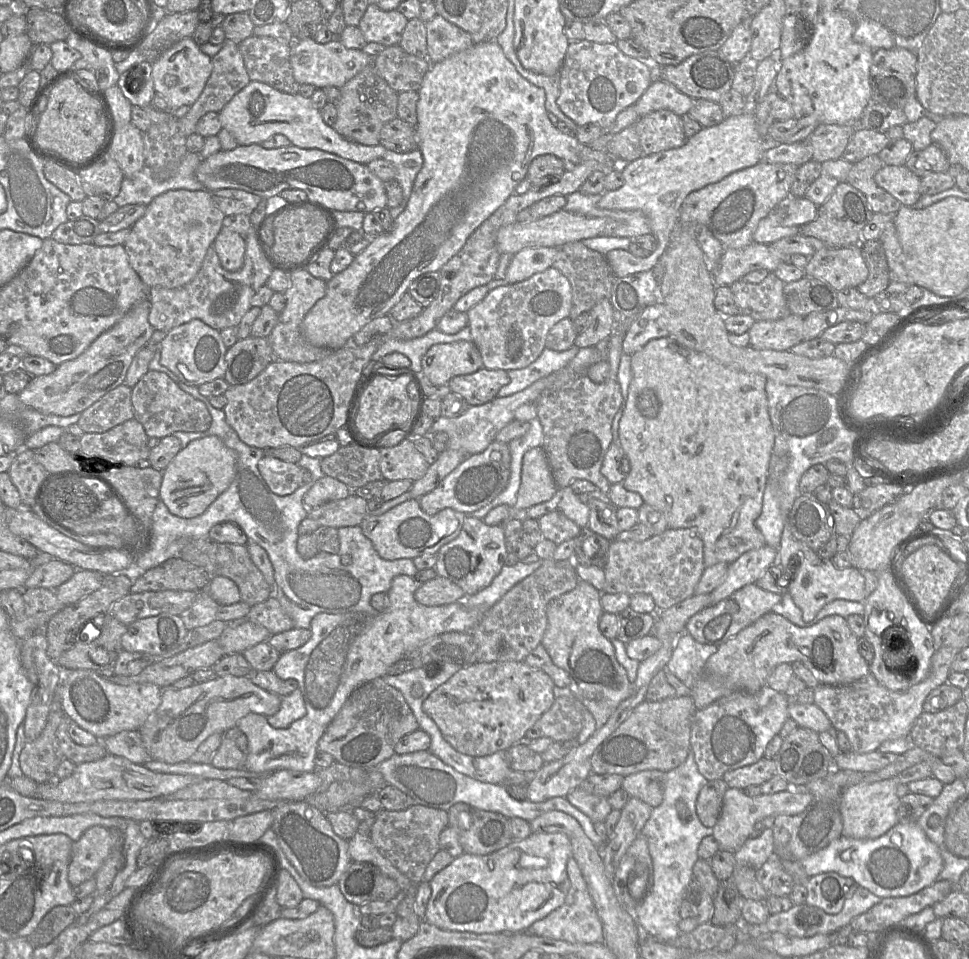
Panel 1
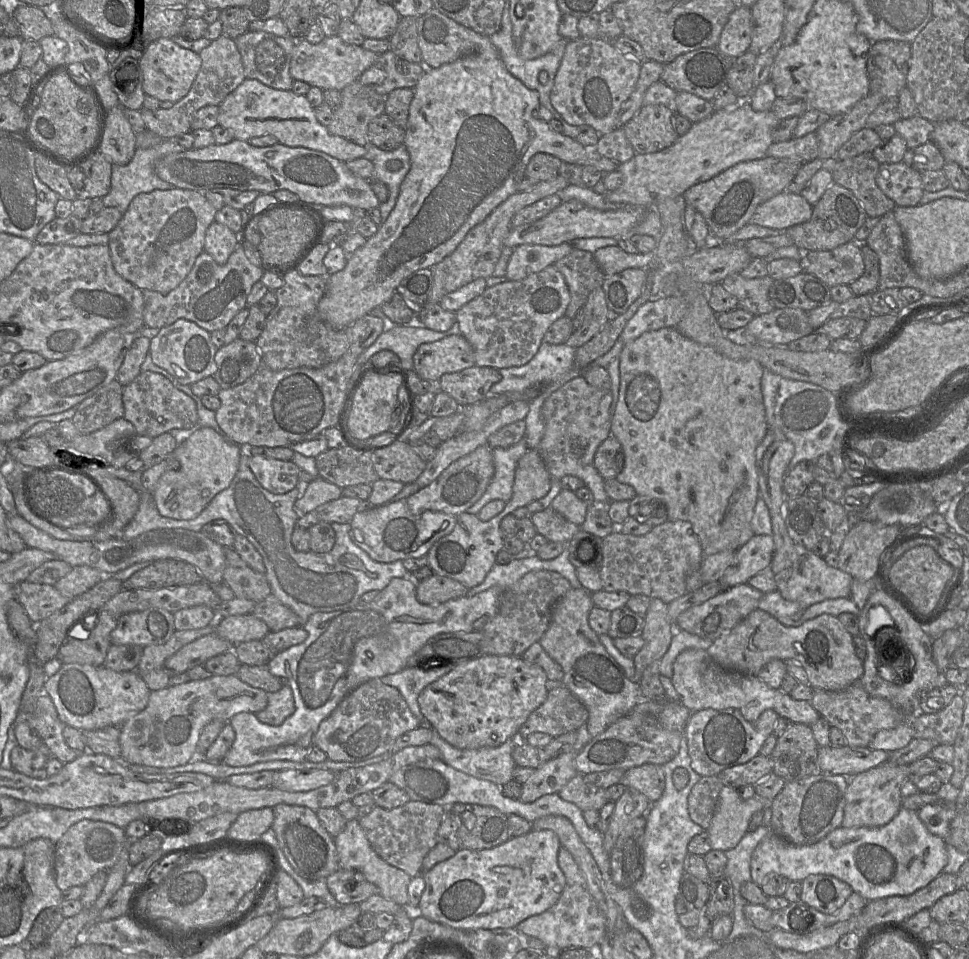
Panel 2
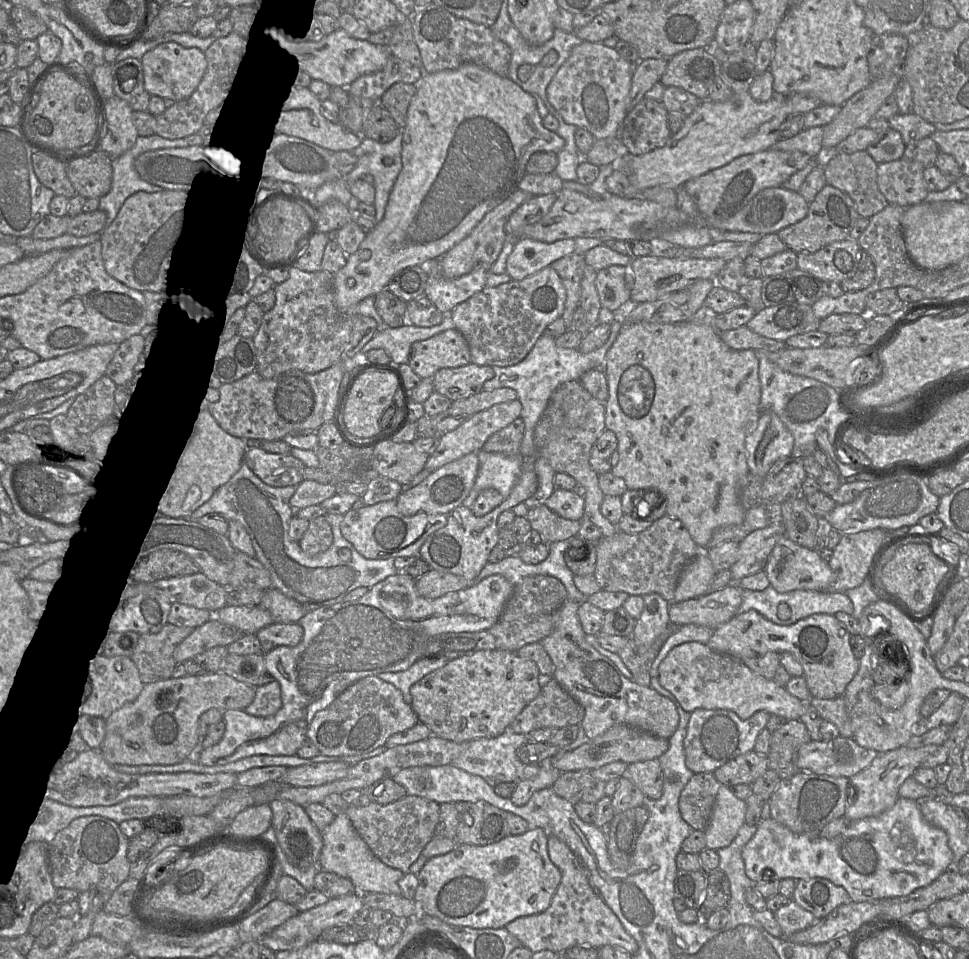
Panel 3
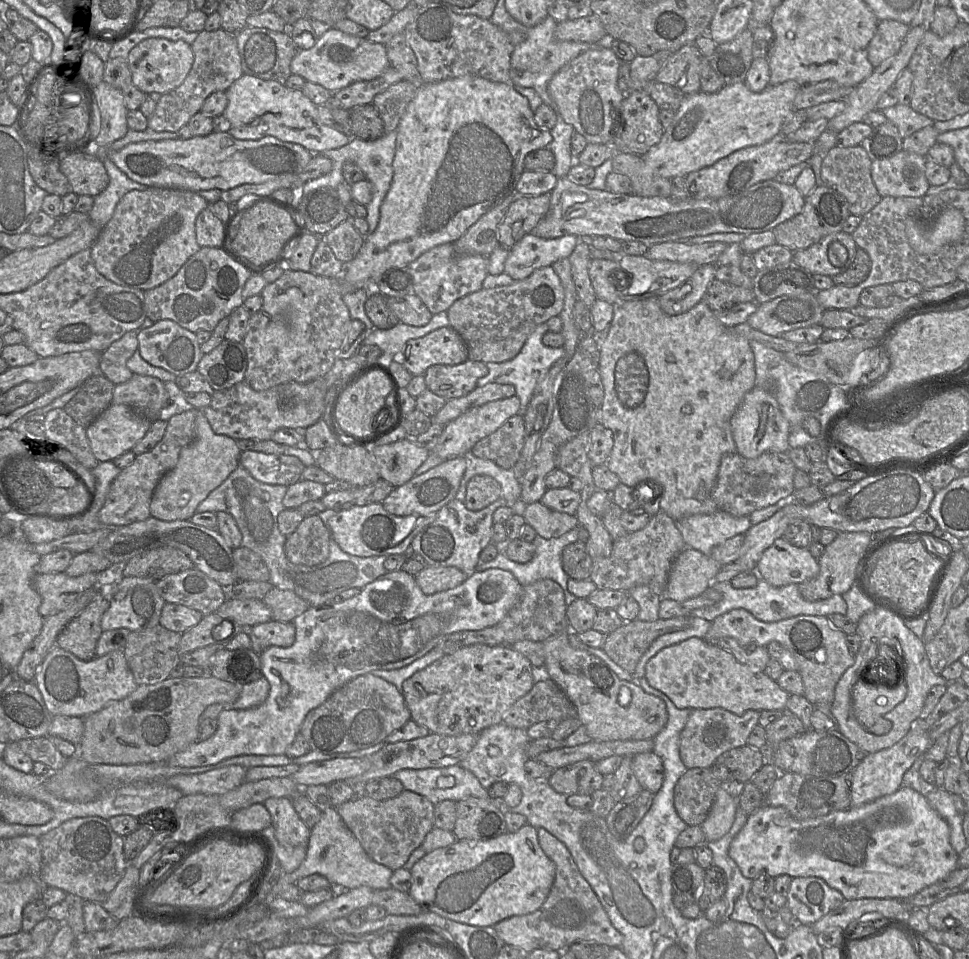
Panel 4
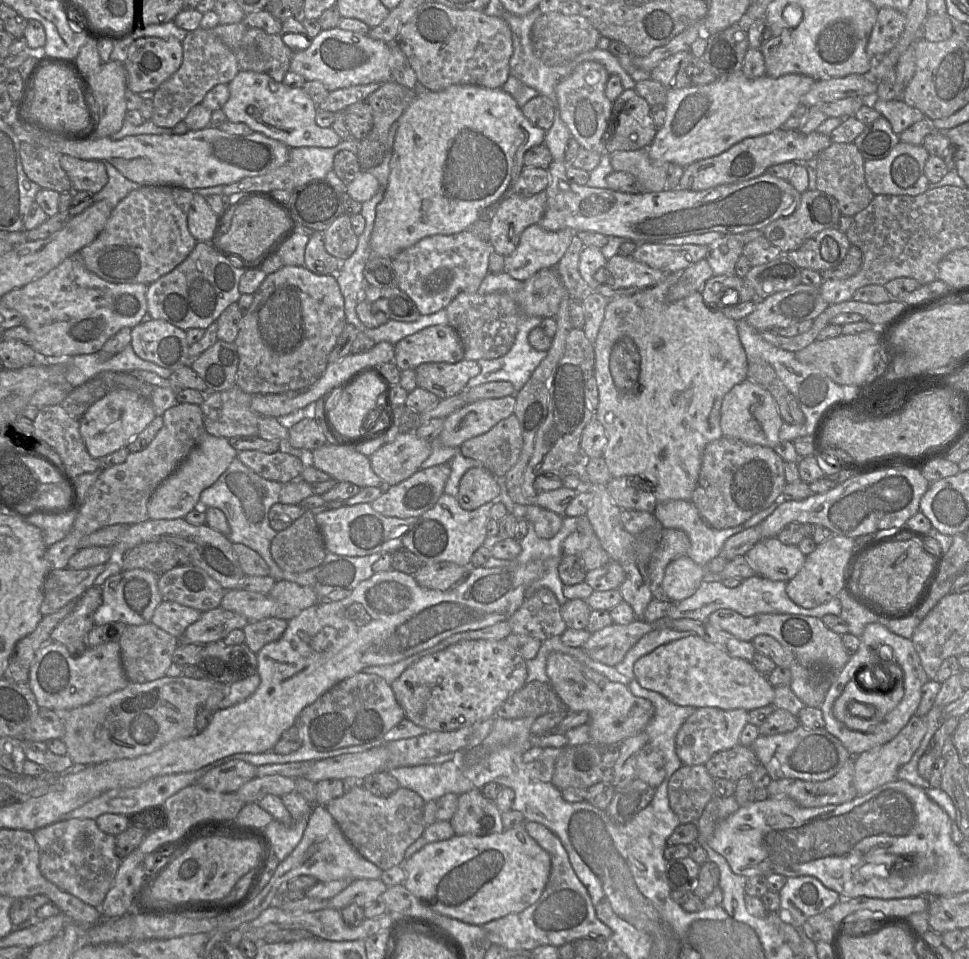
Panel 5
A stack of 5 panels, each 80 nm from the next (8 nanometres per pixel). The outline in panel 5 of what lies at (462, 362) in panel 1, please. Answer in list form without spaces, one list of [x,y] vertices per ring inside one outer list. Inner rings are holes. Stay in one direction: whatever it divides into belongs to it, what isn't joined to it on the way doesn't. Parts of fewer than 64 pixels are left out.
[[[449,324],[429,326],[406,336],[394,350],[394,362],[401,371],[415,370],[422,363],[457,363],[464,359],[462,341]]]

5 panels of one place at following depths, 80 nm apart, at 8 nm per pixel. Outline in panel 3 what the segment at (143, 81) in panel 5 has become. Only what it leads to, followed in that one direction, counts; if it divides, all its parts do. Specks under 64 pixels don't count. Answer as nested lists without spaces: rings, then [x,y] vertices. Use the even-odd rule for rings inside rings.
[[[170,41],[162,42],[148,50],[140,61],[143,69],[145,91],[150,95],[164,99],[166,102],[179,101],[189,97],[198,86],[206,69],[206,59],[203,51]]]

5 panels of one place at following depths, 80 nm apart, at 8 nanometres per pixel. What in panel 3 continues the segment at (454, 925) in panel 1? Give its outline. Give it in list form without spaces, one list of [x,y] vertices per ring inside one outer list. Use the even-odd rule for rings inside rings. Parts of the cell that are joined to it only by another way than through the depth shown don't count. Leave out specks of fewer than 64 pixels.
[[[530,828],[524,834],[510,834],[489,845],[458,844],[452,851],[428,859],[417,874],[419,884],[414,901],[420,914],[434,916],[458,926],[498,929],[519,917],[543,912],[551,904],[562,879],[559,868],[548,855],[548,835],[542,828]]]

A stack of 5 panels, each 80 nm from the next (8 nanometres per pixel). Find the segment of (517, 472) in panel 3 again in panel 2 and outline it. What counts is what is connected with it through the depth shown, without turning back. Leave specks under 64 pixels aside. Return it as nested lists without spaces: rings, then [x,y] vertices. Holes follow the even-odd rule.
[[[525,436],[517,444],[508,448],[493,449],[493,477],[482,497],[466,512],[477,516],[482,507],[490,501],[503,500],[508,502],[511,499],[516,467],[527,450]]]

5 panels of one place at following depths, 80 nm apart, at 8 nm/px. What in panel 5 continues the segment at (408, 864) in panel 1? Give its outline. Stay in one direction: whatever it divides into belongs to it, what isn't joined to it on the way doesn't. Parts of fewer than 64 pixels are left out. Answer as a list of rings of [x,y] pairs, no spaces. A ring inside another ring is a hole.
[[[357,782],[325,807],[357,852],[384,871],[402,865],[406,849],[423,835],[427,827],[424,822],[425,803],[418,793],[408,788],[400,786],[391,795],[379,797]]]

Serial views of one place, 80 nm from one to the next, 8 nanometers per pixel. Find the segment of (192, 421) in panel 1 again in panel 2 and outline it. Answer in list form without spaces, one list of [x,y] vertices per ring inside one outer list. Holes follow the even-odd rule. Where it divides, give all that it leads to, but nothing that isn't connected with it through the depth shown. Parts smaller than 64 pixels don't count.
[[[141,371],[132,382],[123,386],[122,400],[124,418],[133,424],[138,435],[154,438],[171,429],[190,429],[198,420],[194,400],[178,390],[165,376],[152,371]]]

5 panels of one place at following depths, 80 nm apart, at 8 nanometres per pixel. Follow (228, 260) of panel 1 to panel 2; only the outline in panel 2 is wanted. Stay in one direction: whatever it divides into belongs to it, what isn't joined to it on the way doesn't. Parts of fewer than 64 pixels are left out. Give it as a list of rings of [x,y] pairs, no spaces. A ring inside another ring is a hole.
[[[214,221],[206,231],[204,251],[210,254],[218,264],[223,265],[240,243],[240,240],[239,234]]]

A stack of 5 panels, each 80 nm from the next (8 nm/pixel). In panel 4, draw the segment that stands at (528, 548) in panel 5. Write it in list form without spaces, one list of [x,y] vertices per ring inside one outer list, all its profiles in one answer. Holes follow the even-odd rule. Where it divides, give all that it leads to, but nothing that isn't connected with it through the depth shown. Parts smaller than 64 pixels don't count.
[[[578,527],[566,532],[558,538],[545,539],[536,535],[532,541],[535,553],[532,560],[527,563],[518,563],[507,558],[504,553],[498,555],[490,562],[478,564],[474,571],[488,569],[501,569],[511,572],[522,587],[530,585],[541,579],[552,579],[563,589],[567,605],[577,599],[568,591],[569,576],[562,566],[562,552],[564,548],[578,540]]]

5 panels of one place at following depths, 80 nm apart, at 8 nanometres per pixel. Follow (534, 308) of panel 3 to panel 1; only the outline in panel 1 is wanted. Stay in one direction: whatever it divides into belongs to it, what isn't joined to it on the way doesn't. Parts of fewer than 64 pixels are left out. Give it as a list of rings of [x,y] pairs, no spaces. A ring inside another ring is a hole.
[[[552,266],[524,281],[490,290],[483,300],[466,312],[472,342],[481,353],[484,368],[522,369],[533,363],[545,348],[548,332],[557,322],[569,316],[571,306],[571,284],[559,270]]]

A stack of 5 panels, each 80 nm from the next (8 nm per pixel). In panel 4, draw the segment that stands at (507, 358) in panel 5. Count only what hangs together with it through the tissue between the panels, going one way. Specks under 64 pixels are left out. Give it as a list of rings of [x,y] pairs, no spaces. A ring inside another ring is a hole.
[[[546,322],[537,326],[529,335],[521,351],[511,360],[505,362],[487,362],[488,373],[477,380],[477,387],[489,383],[511,384],[515,387],[515,395],[520,400],[520,411],[523,414],[527,408],[538,383],[546,376],[550,368],[565,355],[564,347],[549,347],[543,344],[543,335],[548,332]]]

